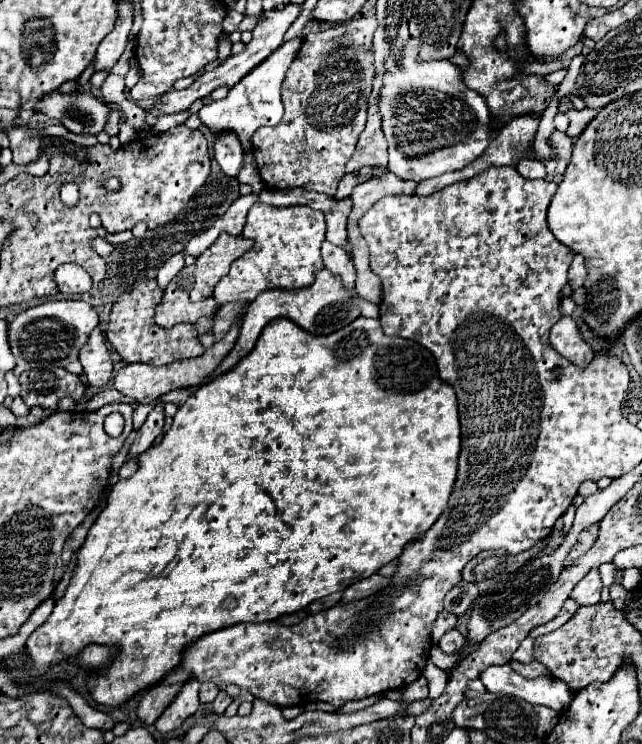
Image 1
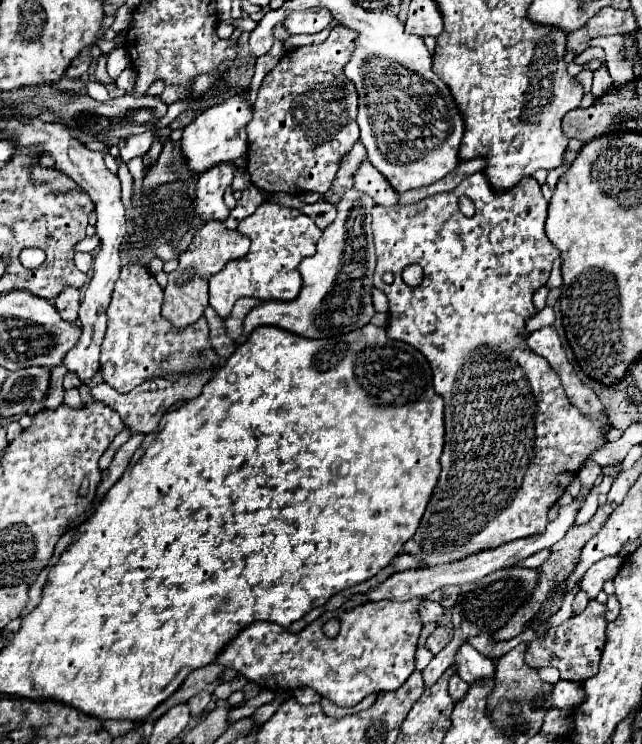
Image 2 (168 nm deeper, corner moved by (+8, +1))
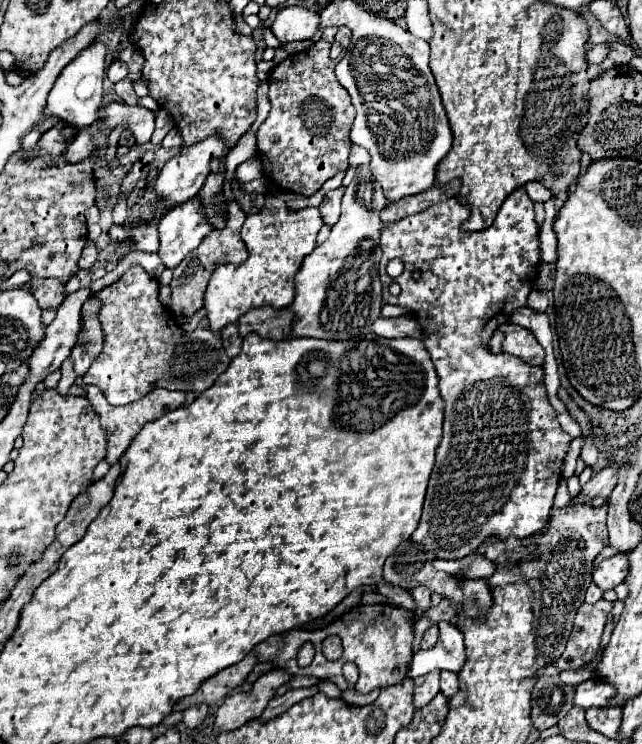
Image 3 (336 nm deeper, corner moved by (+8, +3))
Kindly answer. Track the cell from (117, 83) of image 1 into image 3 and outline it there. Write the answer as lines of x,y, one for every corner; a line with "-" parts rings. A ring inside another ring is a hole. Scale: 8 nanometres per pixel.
116,60
110,64
108,68
108,78
110,82
118,82
118,80
124,80
128,76
128,66
122,62
122,60

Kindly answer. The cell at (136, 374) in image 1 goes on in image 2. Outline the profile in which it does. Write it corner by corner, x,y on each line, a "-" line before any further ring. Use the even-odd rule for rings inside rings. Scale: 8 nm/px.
210,366
208,370
204,372
196,372
196,374
188,374
188,376
182,376
178,380
170,380
170,378
154,378
154,380
148,380
148,382
142,382
140,386
136,386
136,390
128,392
128,394
120,394
116,390
112,390
112,386
108,386
106,382
100,382
98,386
92,388
92,396
94,400
100,400
104,404
108,404
110,408
114,408
120,418
124,420
126,426
132,428
132,432
142,432
142,434
148,434
152,430
156,430
156,424
152,424
152,416
154,414
164,414
168,406
176,404
176,402
186,402
190,398
196,398
200,392
202,392
202,386
214,376
216,372
216,366

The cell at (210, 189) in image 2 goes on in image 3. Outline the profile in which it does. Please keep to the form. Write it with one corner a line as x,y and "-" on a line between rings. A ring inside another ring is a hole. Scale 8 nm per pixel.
192,198
178,208
172,208
158,224
160,248
158,256
166,268
176,268
188,252
200,246
212,230
206,222
198,198

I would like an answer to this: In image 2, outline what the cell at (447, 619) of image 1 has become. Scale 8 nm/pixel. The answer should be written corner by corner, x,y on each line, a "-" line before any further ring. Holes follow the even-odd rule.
426,600
422,606
420,606
420,618
424,624
430,624
430,622
438,622
444,614
444,608
432,600

